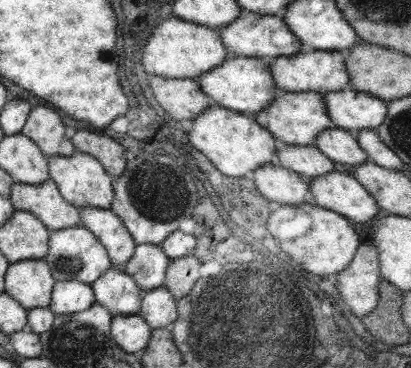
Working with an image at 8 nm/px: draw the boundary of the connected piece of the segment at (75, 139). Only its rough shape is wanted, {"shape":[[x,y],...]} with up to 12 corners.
{"shape":[[76,131],[75,152],[96,159],[111,178],[124,172],[127,160],[116,140]]}

